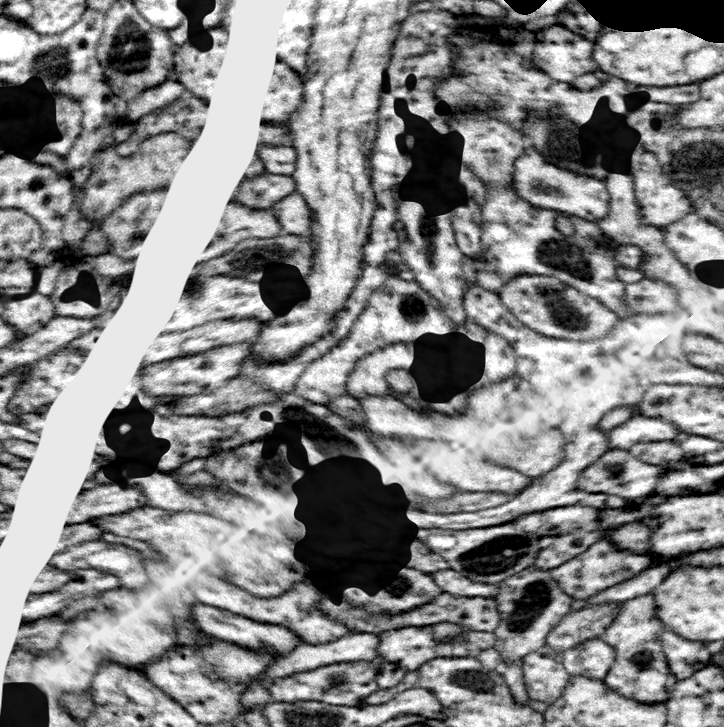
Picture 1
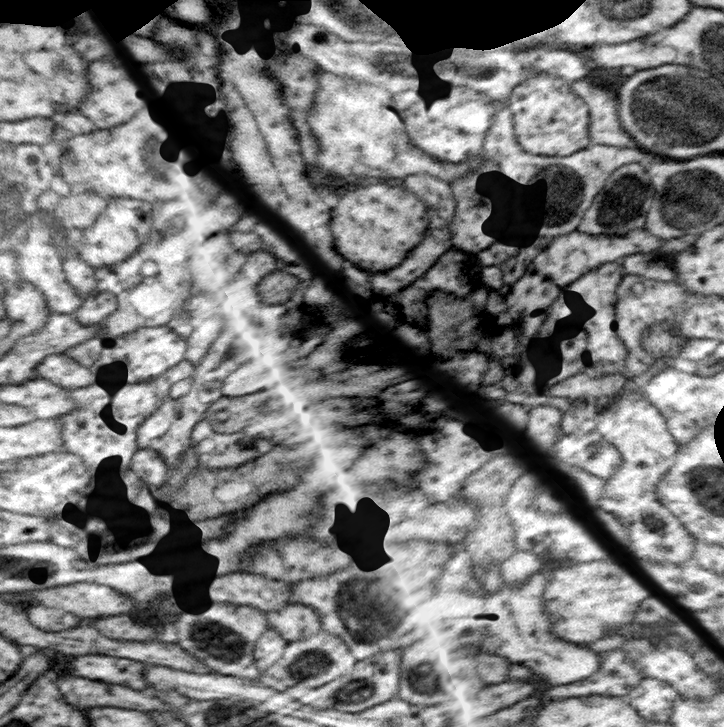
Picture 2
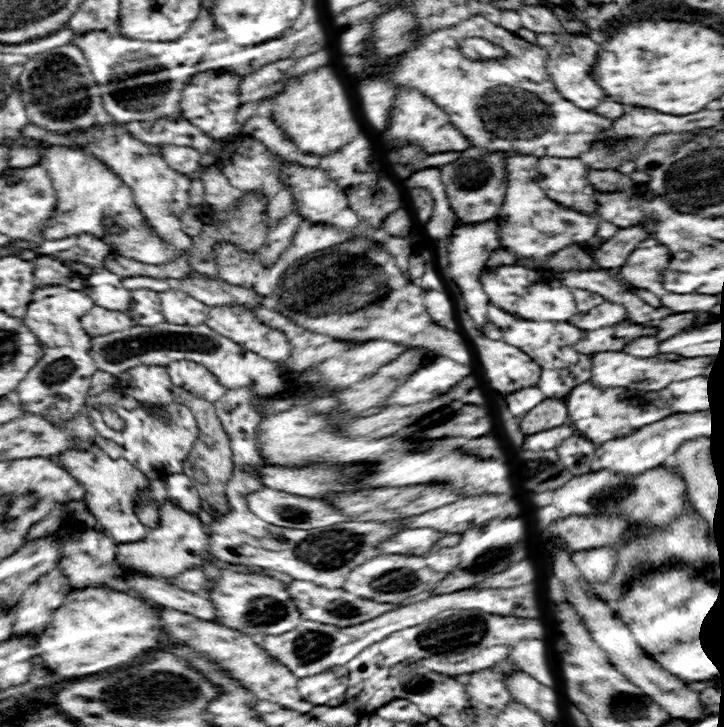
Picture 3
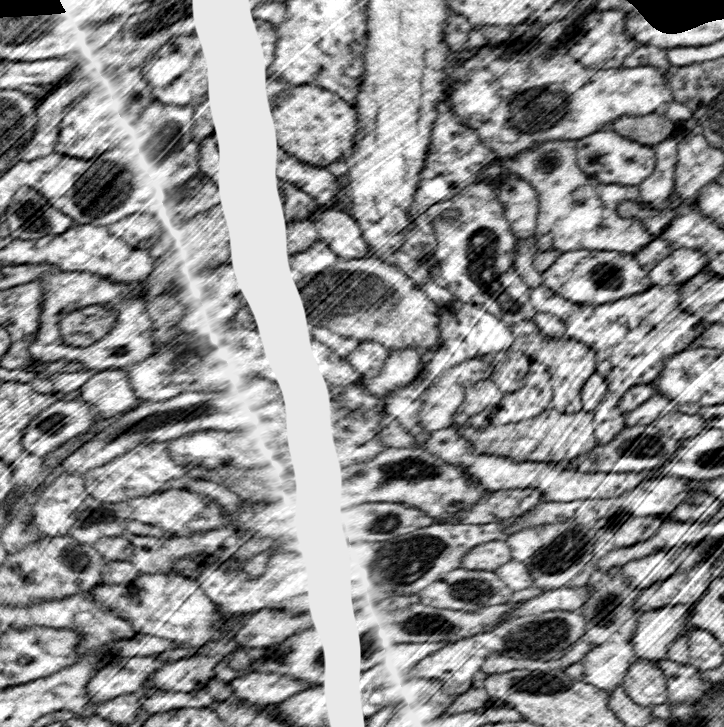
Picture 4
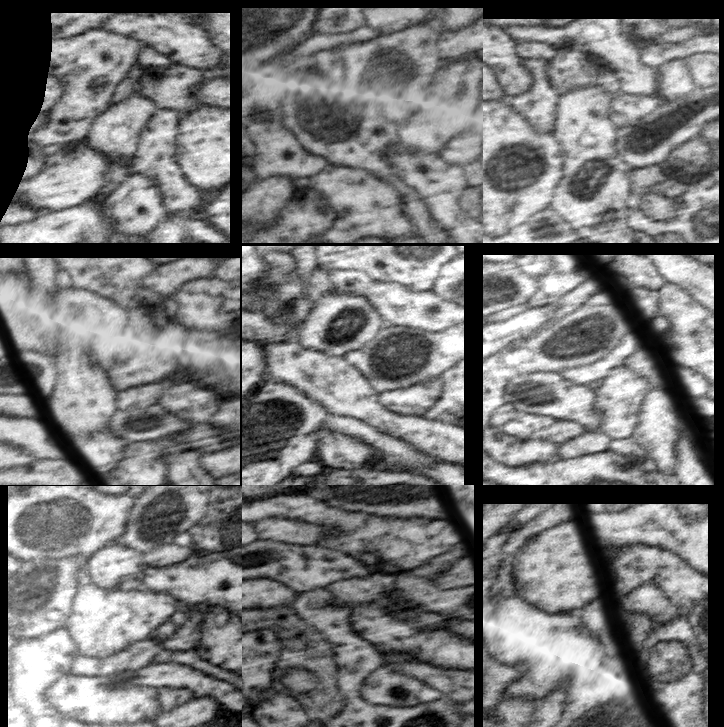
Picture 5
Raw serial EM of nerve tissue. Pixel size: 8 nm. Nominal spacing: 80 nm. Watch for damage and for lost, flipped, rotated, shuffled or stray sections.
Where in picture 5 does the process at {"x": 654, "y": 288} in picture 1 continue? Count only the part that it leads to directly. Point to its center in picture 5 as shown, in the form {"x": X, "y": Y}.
{"x": 201, "y": 711}

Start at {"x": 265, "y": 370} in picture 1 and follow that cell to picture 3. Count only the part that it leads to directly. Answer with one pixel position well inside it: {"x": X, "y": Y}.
{"x": 322, "y": 556}

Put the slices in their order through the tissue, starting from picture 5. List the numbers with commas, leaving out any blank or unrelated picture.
5, 3, 2, 4, 1

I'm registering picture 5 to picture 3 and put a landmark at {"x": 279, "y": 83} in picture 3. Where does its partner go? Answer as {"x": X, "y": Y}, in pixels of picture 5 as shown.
{"x": 520, "y": 534}

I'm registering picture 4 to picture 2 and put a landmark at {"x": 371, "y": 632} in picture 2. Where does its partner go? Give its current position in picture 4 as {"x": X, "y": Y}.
{"x": 402, "y": 578}

